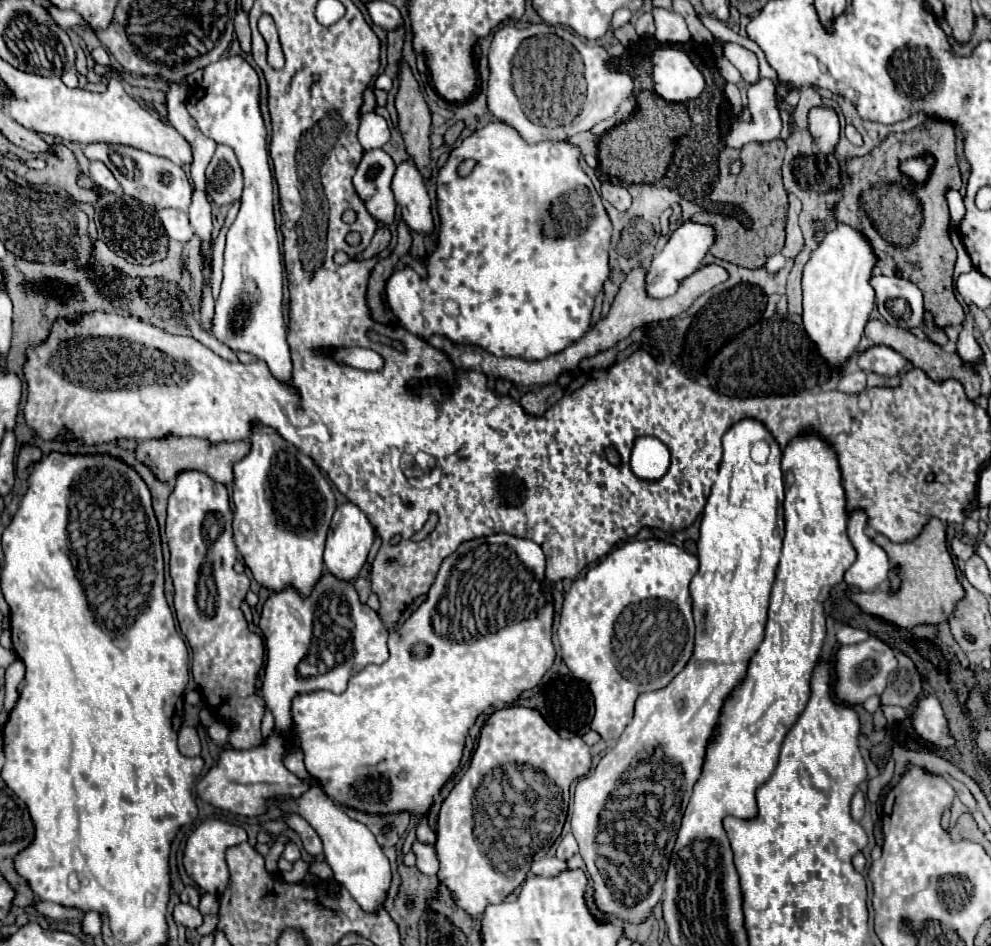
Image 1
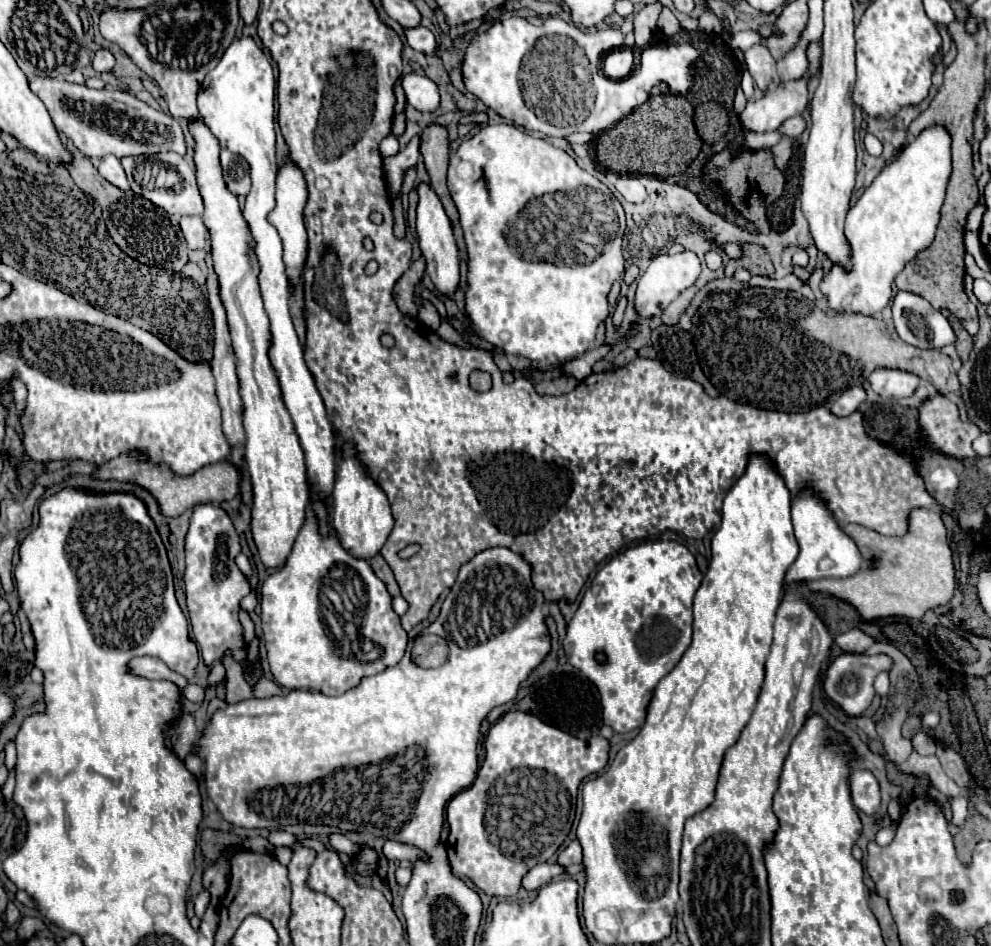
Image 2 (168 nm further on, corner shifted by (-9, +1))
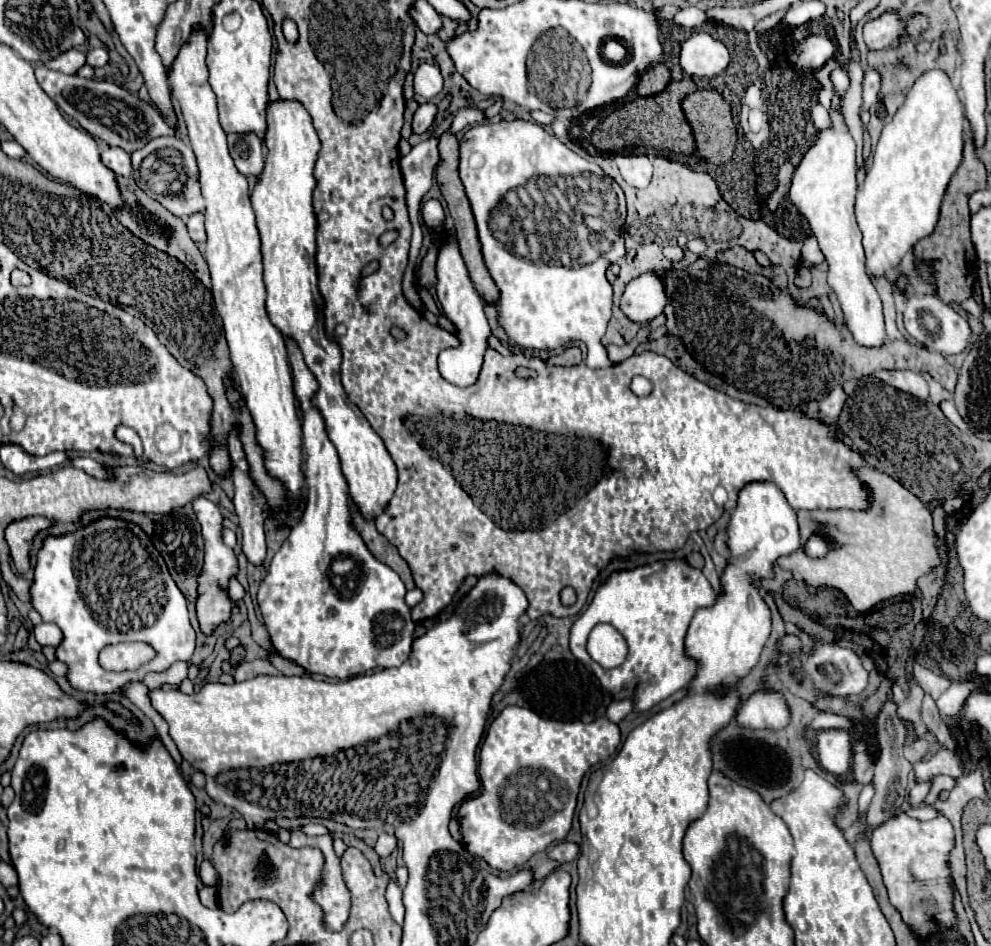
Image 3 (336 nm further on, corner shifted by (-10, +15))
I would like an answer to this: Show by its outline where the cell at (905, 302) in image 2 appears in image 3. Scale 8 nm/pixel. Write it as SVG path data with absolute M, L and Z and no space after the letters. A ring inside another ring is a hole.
M933 295L907 297L903 321L905 321L905 329L909 331L909 335L917 343L925 345L929 351L935 351L935 353L941 353L941 355L957 355L957 353L963 353L971 345L971 341L969 341L971 327L967 323L967 319L961 317L947 303L943 303L941 299L937 299Z

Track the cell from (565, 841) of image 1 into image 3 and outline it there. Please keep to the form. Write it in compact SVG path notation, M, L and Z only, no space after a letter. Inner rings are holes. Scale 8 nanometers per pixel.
M563 841L563 843L557 843L553 845L549 851L547 851L547 857L557 861L557 863L565 863L565 861L573 861L577 859L579 855L579 845L577 843L569 843L569 841Z

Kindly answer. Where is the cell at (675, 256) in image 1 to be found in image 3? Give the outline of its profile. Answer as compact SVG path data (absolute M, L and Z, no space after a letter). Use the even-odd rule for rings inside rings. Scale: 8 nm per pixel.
M649 271L633 279L621 297L621 311L635 325L653 321L663 313L665 305L667 299L663 289L663 279L659 277L657 271Z

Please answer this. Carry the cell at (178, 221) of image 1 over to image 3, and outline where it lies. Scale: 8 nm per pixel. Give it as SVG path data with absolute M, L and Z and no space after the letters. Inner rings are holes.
M195 213L187 219L187 229L189 235L195 243L203 243L205 241L205 225L203 225L203 213Z

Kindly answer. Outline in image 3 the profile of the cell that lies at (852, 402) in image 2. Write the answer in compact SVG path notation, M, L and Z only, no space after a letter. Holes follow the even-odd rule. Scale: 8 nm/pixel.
M835 387L835 389L819 403L819 415L825 417L825 419L835 419L835 417L841 413L845 401L847 401L845 391L843 391L841 387Z

